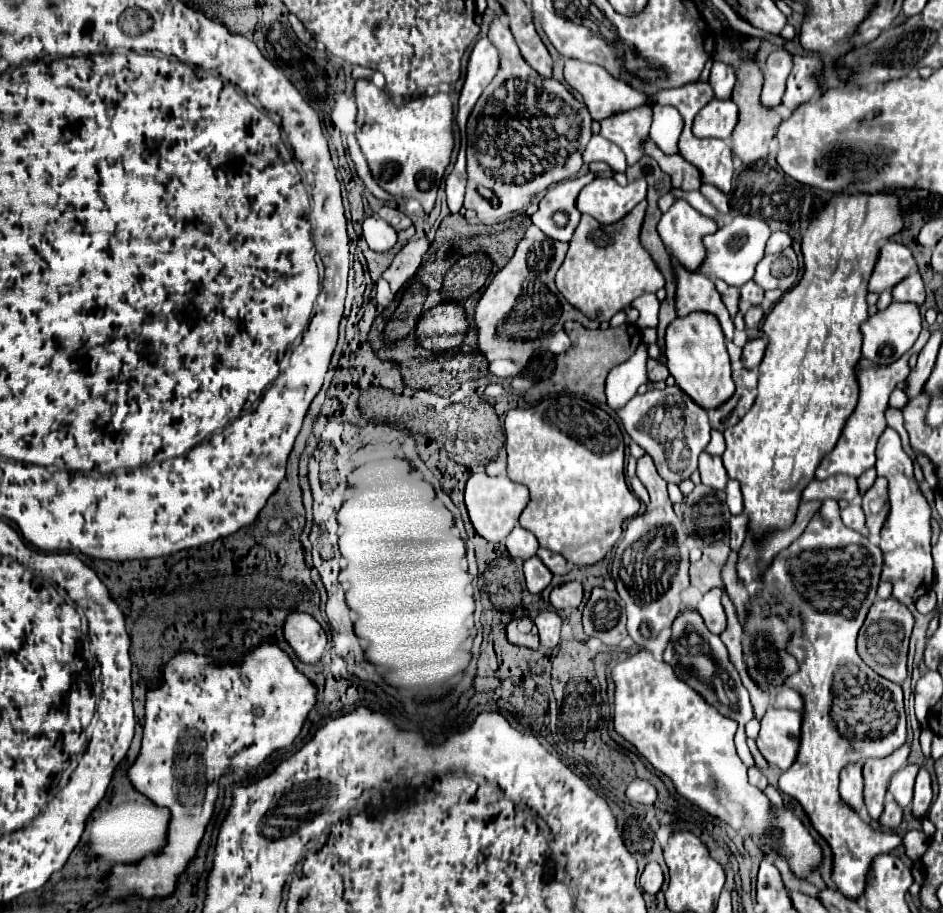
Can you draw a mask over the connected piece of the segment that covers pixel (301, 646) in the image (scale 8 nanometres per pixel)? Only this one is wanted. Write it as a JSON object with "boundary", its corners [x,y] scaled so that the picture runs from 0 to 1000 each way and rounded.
{"boundary":[[[305,674],[301,698],[320,726],[337,726],[341,722],[341,715],[346,711],[346,693],[331,674]]]}

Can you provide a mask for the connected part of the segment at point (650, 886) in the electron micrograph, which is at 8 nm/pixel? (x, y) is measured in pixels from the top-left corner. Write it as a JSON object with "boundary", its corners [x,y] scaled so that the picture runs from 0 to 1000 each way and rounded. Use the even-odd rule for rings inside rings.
{"boundary":[[[687,945],[683,956],[679,958],[679,969],[685,978],[689,980],[696,980],[702,972],[702,965],[704,965],[704,958],[702,958],[702,952],[698,945]]]}

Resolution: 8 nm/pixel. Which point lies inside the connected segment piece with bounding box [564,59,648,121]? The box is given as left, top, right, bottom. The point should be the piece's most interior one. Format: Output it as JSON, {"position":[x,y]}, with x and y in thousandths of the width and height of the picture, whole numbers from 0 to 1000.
{"position":[641,104]}

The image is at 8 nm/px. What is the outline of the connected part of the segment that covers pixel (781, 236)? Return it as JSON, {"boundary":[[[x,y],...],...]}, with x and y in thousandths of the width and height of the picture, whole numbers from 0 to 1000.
{"boundary":[[[821,253],[814,262],[814,271],[812,271],[812,277],[825,277],[825,275],[831,275],[834,271],[840,268],[840,260],[834,255],[834,253]]]}

